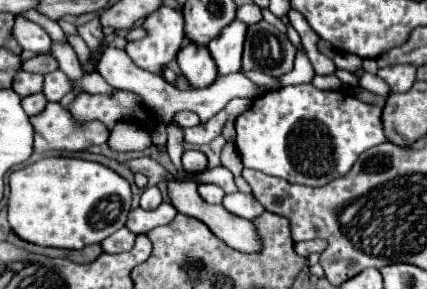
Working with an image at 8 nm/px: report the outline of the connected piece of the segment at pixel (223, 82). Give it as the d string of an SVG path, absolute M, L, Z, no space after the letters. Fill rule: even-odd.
M109 45L97 65L97 73L115 89L127 89L133 91L137 95L141 95L141 99L145 99L145 103L149 103L157 115L157 119L161 119L161 123L169 123L171 117L177 111L193 111L199 115L201 125L207 123L213 115L217 115L233 97L247 97L247 99L255 99L259 97L259 91L255 87L253 81L249 81L243 73L233 73L233 75L219 75L215 79L215 83L211 83L209 87L203 89L193 89L193 91L181 91L173 85L169 85L163 77L153 75L149 71L141 71L139 67L135 67L135 63L125 55L123 49L117 49L113 45Z

